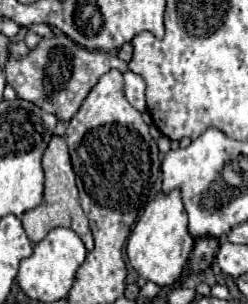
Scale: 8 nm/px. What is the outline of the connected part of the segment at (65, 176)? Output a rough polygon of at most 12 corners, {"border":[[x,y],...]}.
{"border":[[66,142],[44,152],[44,202],[22,216],[38,244],[54,226],[72,228],[87,251],[94,238],[78,202]]}

